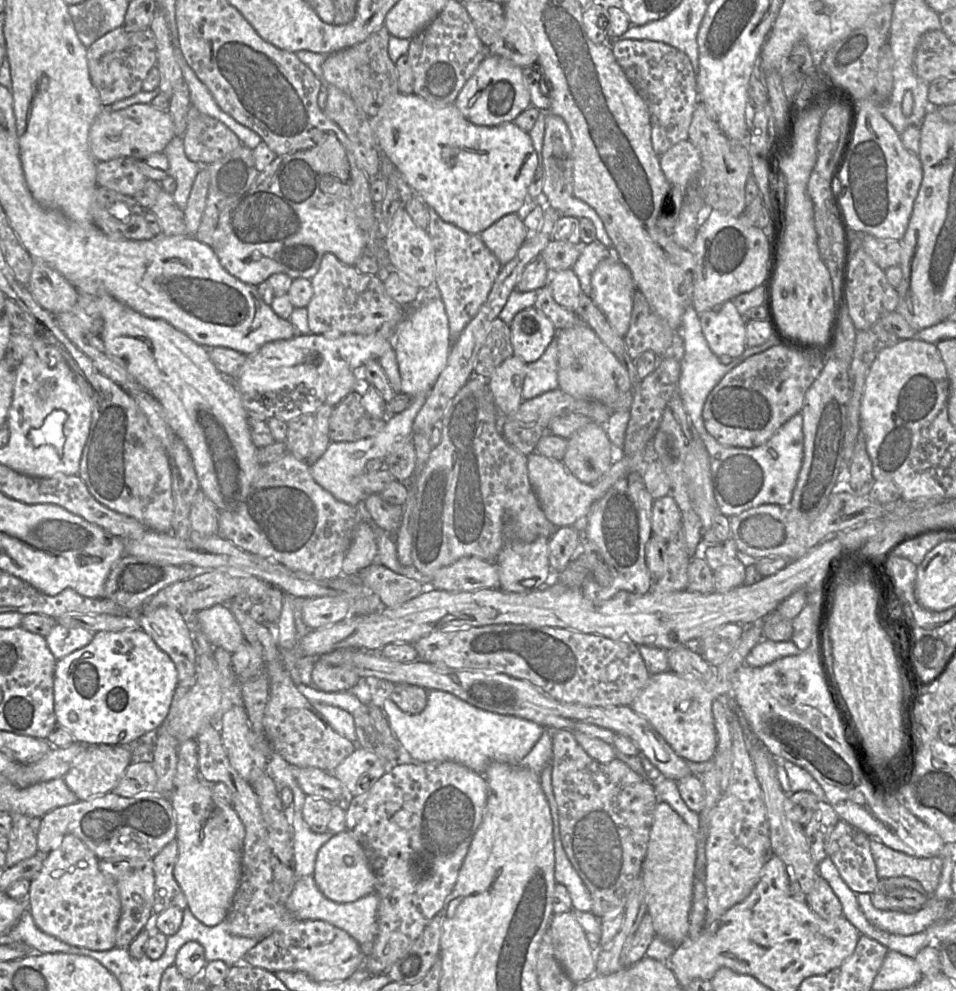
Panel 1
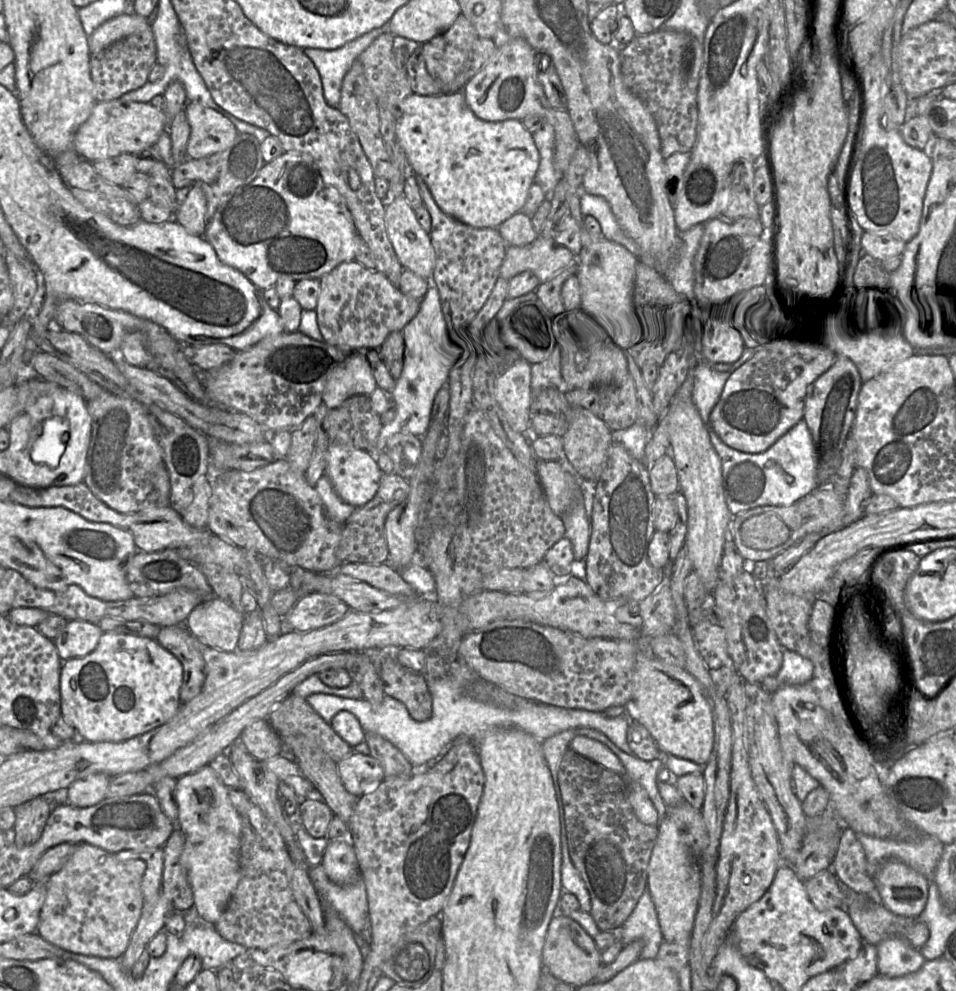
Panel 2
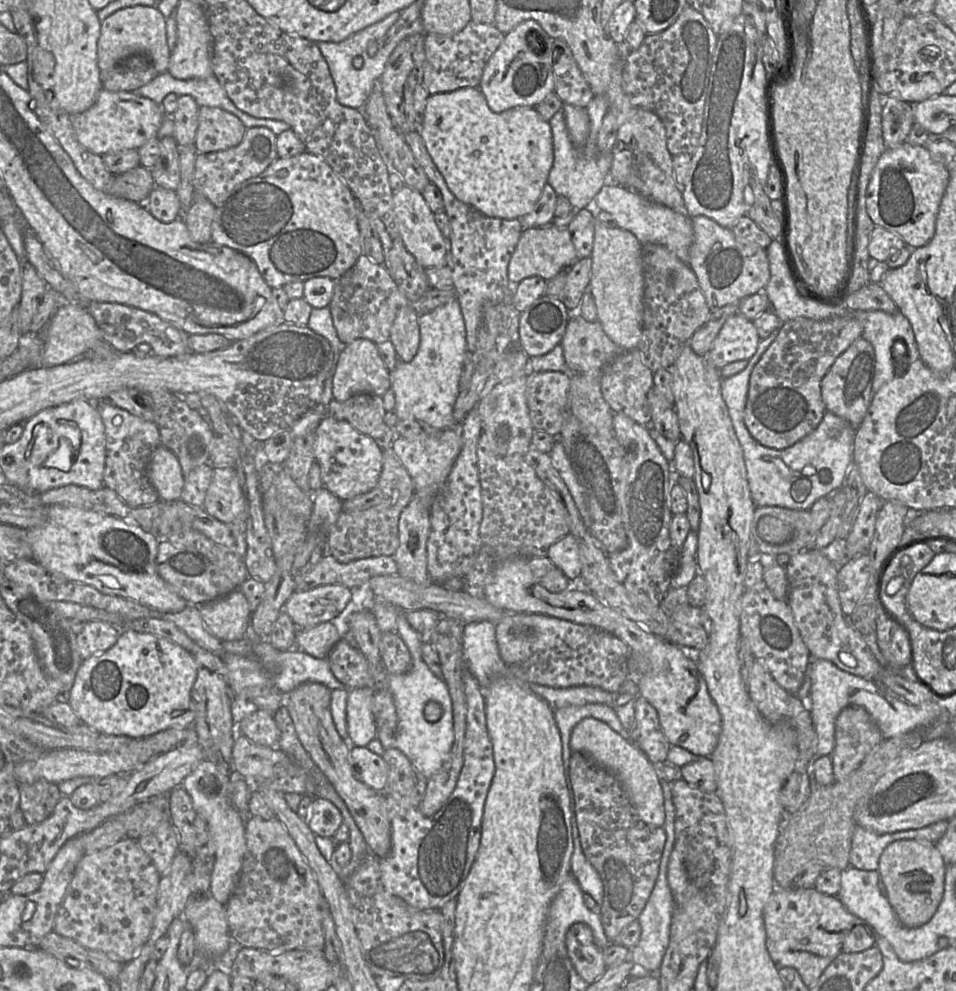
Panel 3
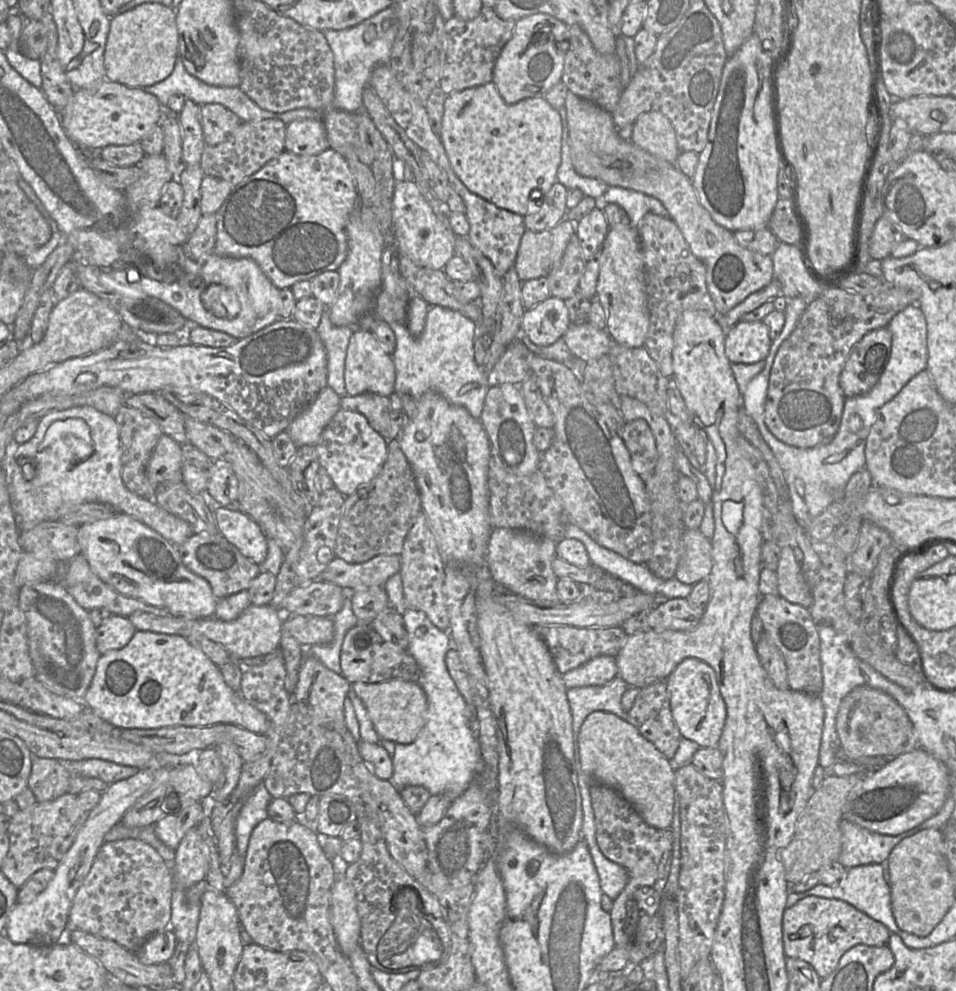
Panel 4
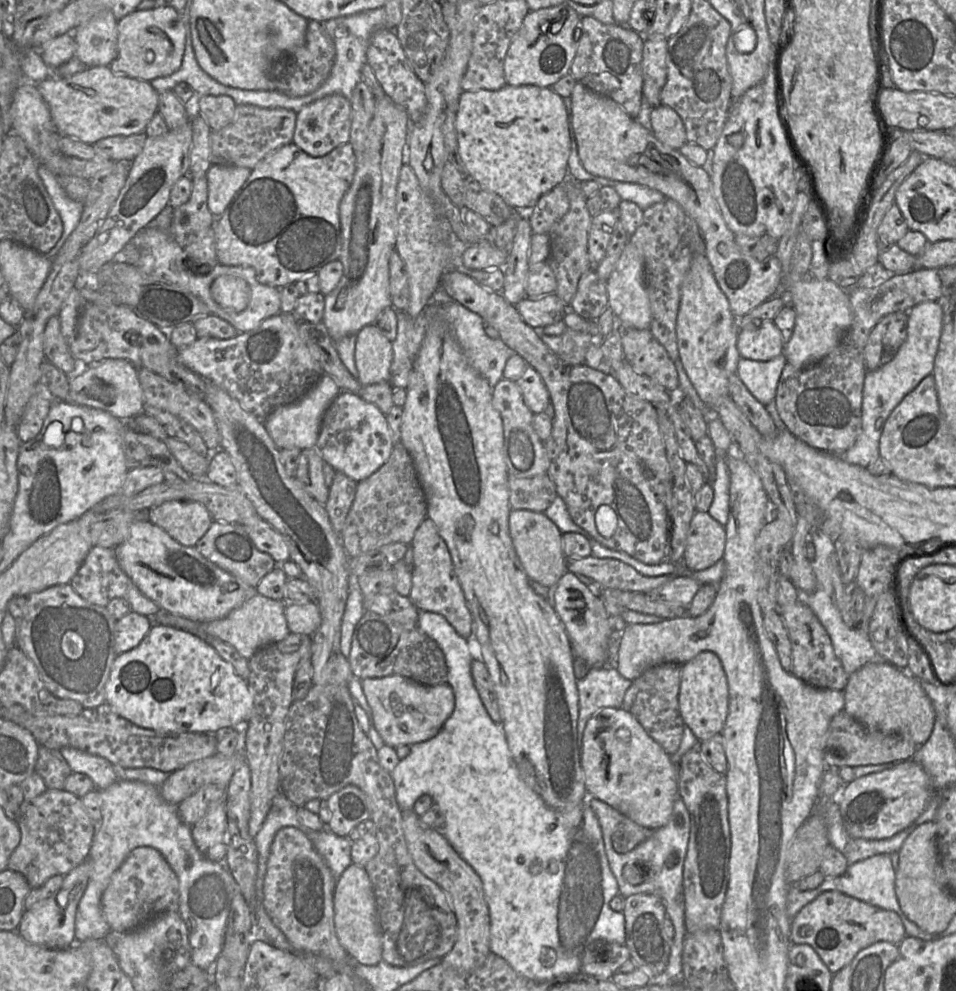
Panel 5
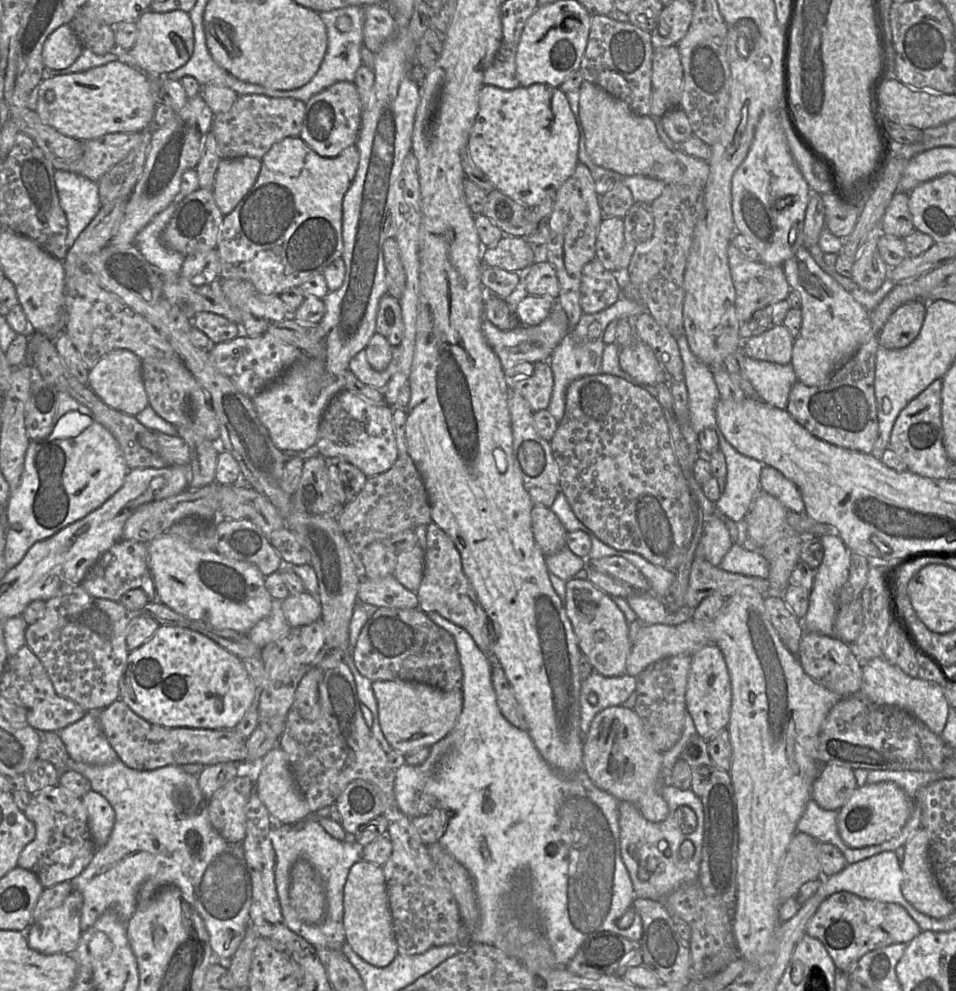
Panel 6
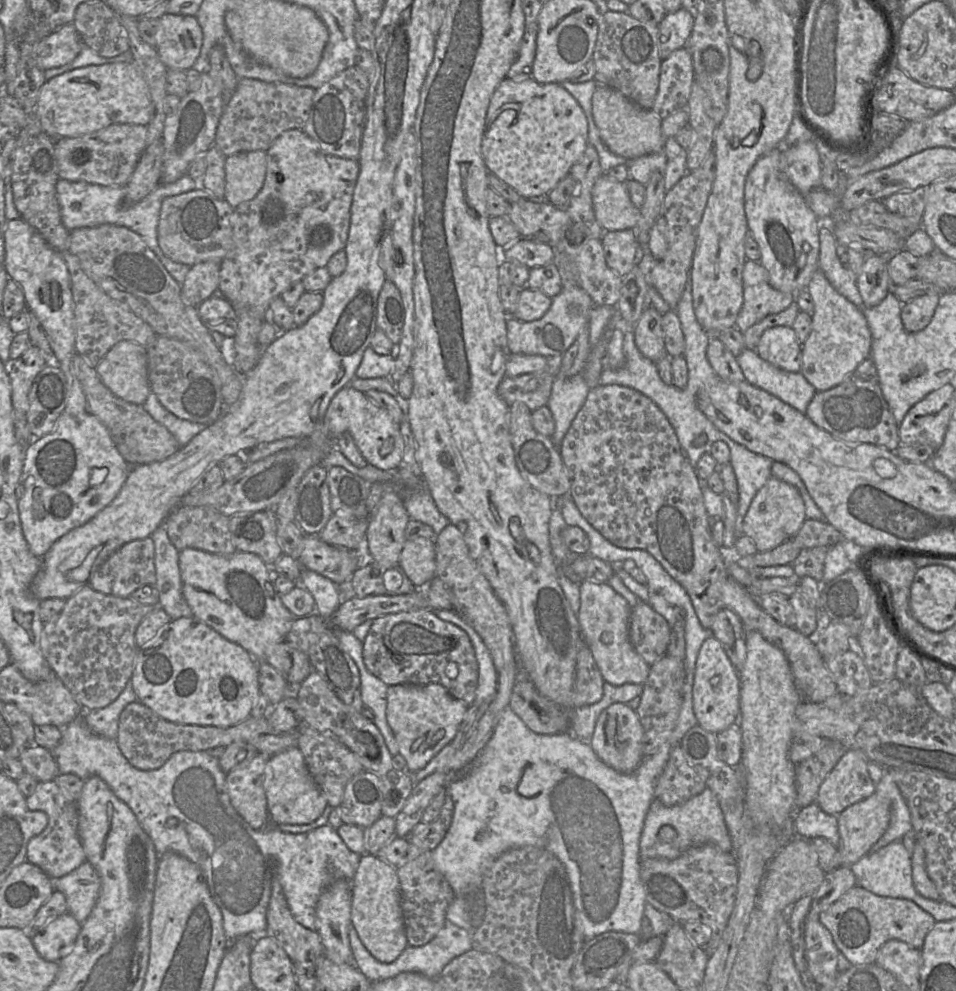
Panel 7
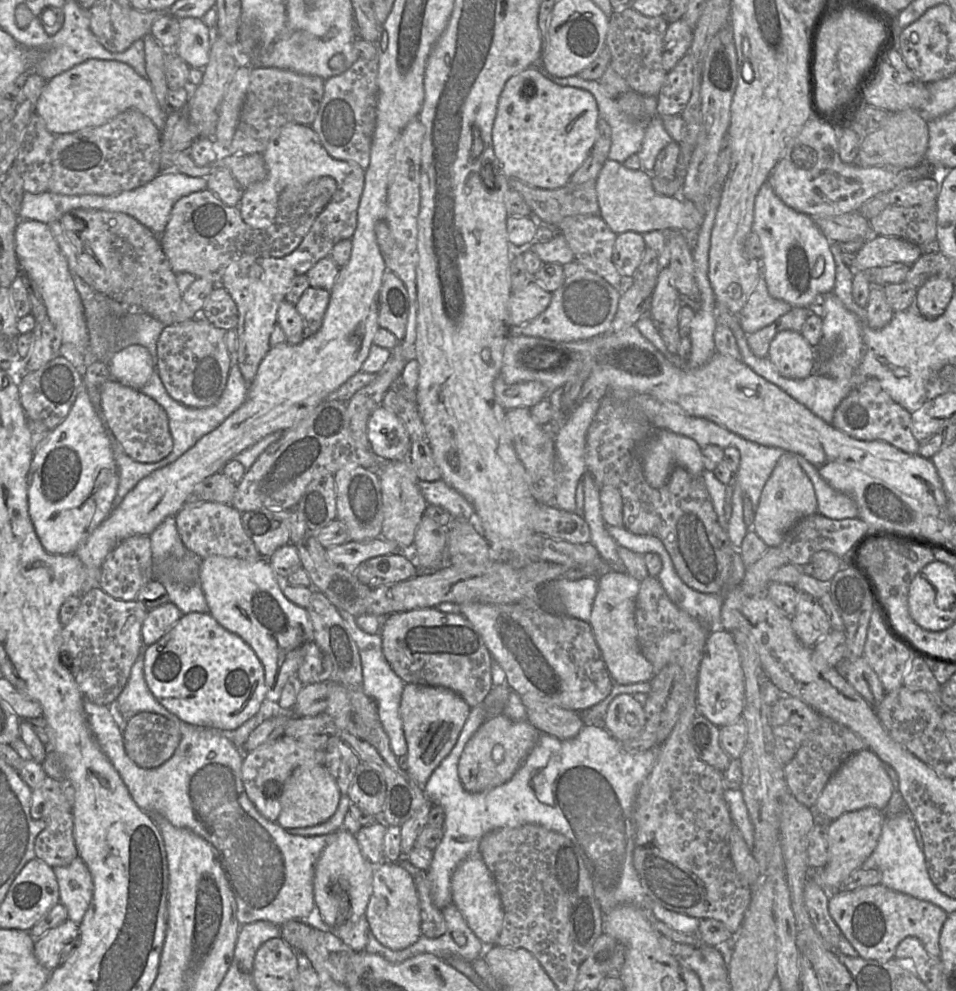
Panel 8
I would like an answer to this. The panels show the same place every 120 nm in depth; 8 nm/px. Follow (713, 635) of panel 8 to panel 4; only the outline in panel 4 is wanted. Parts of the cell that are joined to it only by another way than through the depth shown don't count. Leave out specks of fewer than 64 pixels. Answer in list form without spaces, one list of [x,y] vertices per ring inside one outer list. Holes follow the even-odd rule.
[[[685,659],[666,678],[666,684],[672,717],[681,737],[696,742],[700,747],[717,746],[727,711],[713,668],[700,659]]]

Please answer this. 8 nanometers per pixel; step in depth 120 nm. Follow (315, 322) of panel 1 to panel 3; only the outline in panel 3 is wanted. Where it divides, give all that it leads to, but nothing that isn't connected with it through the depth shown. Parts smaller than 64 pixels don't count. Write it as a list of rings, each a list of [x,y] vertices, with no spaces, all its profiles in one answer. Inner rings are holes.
[[[360,255],[355,264],[335,281],[333,297],[328,307],[341,342],[349,344],[355,339],[365,338],[376,344],[389,339],[392,324],[402,307],[411,306],[422,315],[444,305],[450,299],[455,299],[453,287],[439,290],[430,288],[418,300],[410,301],[402,294],[383,265],[374,263],[365,255]]]

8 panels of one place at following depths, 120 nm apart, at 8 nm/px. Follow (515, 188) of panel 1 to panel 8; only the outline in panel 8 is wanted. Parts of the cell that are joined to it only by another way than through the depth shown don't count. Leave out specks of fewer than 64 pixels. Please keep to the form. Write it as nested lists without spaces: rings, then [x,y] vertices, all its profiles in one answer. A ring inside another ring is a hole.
[[[530,67],[507,80],[497,104],[492,141],[496,158],[506,176],[532,187],[554,190],[566,186],[574,172],[591,154],[600,117],[596,99],[590,92],[558,85],[545,74],[540,67]]]

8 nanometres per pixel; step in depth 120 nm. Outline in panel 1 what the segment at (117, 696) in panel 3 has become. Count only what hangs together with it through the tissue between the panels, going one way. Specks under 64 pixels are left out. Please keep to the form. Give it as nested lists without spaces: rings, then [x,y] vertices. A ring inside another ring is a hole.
[[[144,630],[100,631],[87,646],[57,660],[57,724],[83,745],[129,746],[165,721],[177,686],[175,664]]]

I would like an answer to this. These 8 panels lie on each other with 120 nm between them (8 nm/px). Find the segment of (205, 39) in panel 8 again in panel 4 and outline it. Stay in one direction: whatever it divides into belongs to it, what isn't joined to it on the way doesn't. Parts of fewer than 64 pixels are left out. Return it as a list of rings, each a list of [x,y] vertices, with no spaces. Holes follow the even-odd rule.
[[[147,2],[110,16],[104,52],[105,78],[130,87],[146,87],[166,79],[178,58],[176,8]]]

